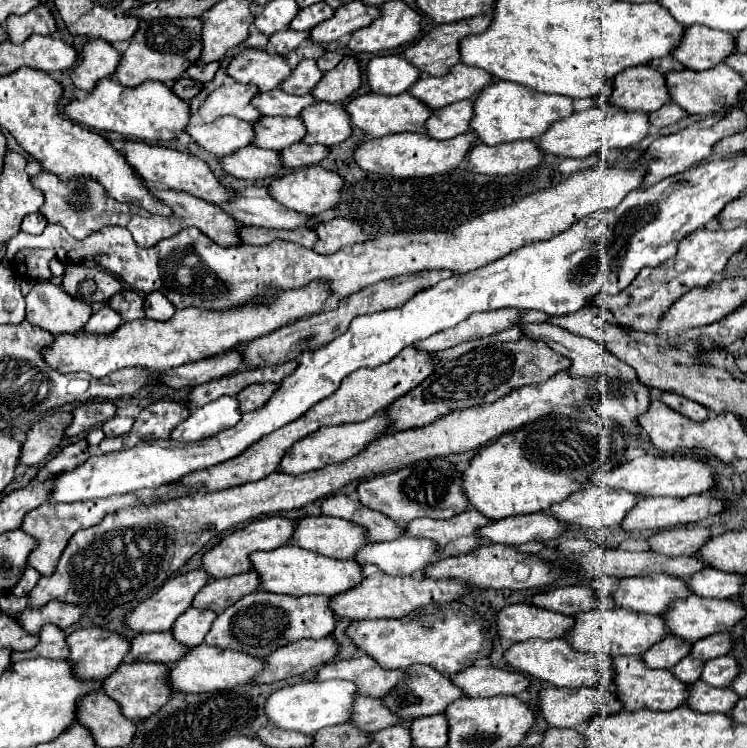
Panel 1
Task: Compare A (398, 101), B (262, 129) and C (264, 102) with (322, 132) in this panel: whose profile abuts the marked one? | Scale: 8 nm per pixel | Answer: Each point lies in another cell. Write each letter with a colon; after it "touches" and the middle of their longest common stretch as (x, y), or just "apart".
A: touches (348, 116)
B: touches (304, 127)
C: touches (305, 108)

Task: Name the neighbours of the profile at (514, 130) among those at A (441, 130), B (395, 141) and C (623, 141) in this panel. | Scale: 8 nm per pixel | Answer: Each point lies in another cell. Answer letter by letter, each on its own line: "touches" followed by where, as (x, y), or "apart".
A: touches (471, 116)
B: touches (474, 134)
C: touches (553, 122)

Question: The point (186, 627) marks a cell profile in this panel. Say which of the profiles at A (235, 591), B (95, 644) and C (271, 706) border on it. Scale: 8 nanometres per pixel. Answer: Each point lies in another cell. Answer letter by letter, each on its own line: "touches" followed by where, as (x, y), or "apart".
A: touches (204, 609)
B: apart
C: apart

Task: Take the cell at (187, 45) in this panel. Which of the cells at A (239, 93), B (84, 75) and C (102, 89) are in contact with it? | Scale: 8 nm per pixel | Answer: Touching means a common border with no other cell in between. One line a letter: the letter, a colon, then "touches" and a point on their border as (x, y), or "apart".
A: apart
B: touches (116, 65)
C: touches (140, 83)

